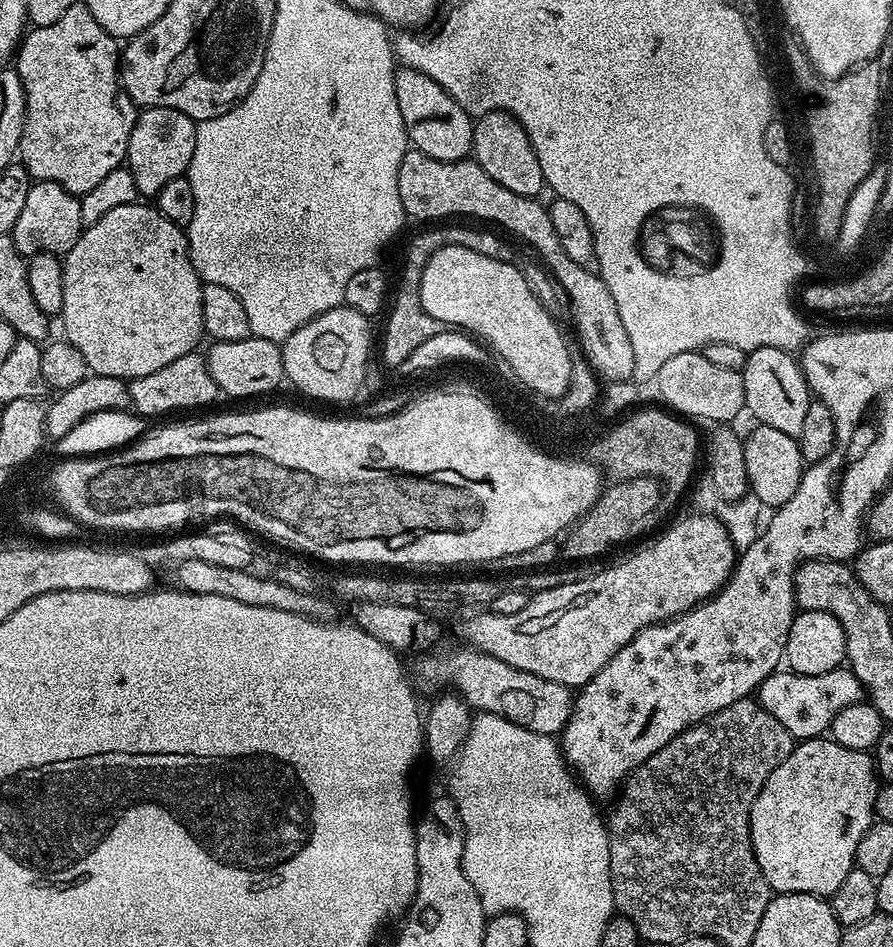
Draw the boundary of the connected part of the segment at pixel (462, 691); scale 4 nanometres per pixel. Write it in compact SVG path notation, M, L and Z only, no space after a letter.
M459 647L440 648L437 652L428 652L418 657L412 668L410 664L411 683L421 693L440 694L451 690L477 713L498 714L543 736L555 737L563 733L574 707L573 693L566 685L526 674L526 670L517 670L514 666L506 666L506 662L480 652L477 648Z

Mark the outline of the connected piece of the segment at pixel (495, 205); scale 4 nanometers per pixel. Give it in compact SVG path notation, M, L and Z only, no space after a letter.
M409 150L402 158L402 166L398 166L398 198L402 198L405 217L416 220L434 220L430 222L440 222L443 216L477 216L480 220L489 220L489 225L497 229L505 228L508 232L513 232L520 240L525 240L528 244L536 247L538 255L544 259L546 267L552 271L554 279L560 283L562 291L568 295L568 304L572 307L572 320L576 323L578 343L583 349L587 361L591 365L594 373L599 374L605 381L632 380L634 370L634 350L630 346L630 338L626 334L626 326L622 326L622 317L618 314L618 306L614 306L614 298L606 286L606 282L596 272L582 270L582 266L576 265L574 261L562 250L562 242L558 242L558 233L554 231L553 224L550 223L550 214L547 207L539 199L514 194L514 190L506 190L506 186L498 186L482 166L476 164L475 159L465 158L454 162L438 162L426 154L415 150Z

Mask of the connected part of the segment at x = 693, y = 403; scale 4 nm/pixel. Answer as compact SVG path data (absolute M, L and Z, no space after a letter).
M700 350L674 354L674 358L670 358L662 370L658 370L654 387L669 405L664 404L684 418L697 416L700 420L708 420L707 422L732 422L739 412L745 411L743 375L708 361Z

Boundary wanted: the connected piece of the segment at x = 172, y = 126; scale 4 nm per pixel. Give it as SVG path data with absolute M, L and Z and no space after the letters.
M145 108L137 115L128 143L126 167L134 174L134 186L141 197L155 197L168 182L187 173L190 158L194 158L196 125L197 121L186 114L169 108Z

